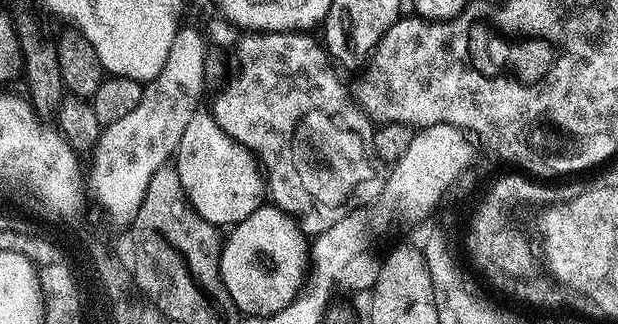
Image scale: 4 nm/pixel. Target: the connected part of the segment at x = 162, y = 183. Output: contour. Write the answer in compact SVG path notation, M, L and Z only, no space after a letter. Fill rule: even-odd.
M174 166L161 168L156 170L156 174L152 174L152 182L148 182L148 190L144 190L144 202L140 202L140 210L136 210L128 226L136 226L136 223L140 230L152 228L160 236L160 242L164 242L182 262L186 276L196 276L194 270L200 272L198 264L216 258L216 254L212 256L208 252L222 250L223 237L218 236L219 229L205 221L192 207L185 191L181 188L180 178Z

